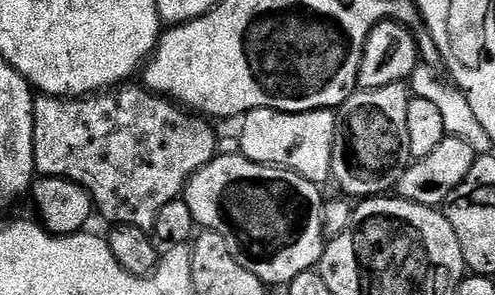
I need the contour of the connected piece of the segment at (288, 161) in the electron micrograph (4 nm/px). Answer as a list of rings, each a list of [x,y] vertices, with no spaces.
[[[265,107],[246,112],[241,123],[242,132],[238,131],[236,136],[241,147],[240,153],[244,158],[269,167],[283,167],[304,177],[309,183],[325,185],[326,182],[328,184],[331,182],[332,149],[334,148],[334,135],[338,131],[338,120],[333,110],[288,113],[287,111],[273,111]]]

